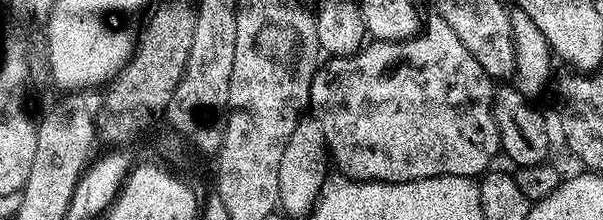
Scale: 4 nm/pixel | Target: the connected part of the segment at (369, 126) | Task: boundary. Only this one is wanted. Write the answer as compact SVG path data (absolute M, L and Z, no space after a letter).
M432 16L432 19L427 19L426 25L421 29L419 34L413 38L407 38L401 42L377 42L375 40L369 41L367 44L360 47L354 54L346 54L343 56L332 56L327 59L317 69L314 80L310 84L310 96L308 97L308 106L310 107L311 117L318 120L318 124L322 124L322 132L326 136L326 144L328 145L328 152L331 161L334 163L341 175L345 178L353 178L356 182L413 182L414 180L422 180L423 178L433 178L434 176L462 176L463 178L475 179L477 176L483 175L485 171L493 165L492 162L501 153L500 137L498 136L498 124L494 124L494 112L492 111L492 92L494 89L493 79L489 78L488 74L482 68L482 64L478 64L478 60L474 60L474 56L470 52L470 48L466 48L466 44L462 44L462 40L458 40L458 36L454 32L454 28L450 28L450 24L446 24L446 20L439 16Z

